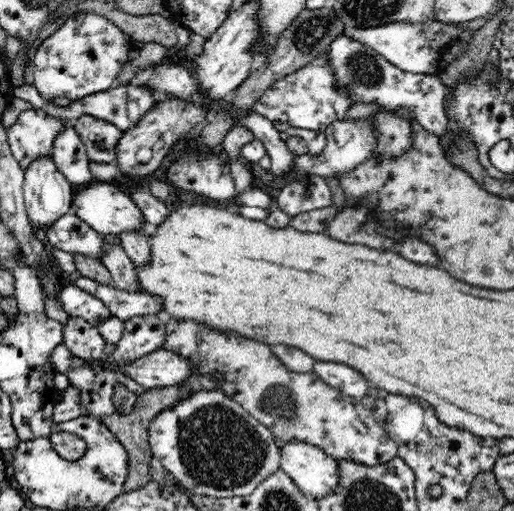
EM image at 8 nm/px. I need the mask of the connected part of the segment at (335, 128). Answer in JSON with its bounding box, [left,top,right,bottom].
[295,117,376,179]

